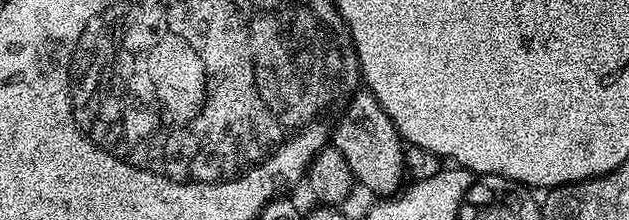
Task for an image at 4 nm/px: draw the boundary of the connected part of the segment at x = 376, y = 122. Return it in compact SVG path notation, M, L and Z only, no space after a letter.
M362 88L346 103L334 127L332 145L342 153L344 160L352 168L357 185L362 186L374 196L394 196L403 189L402 173L406 162L402 159L404 140L392 124L388 112L369 90Z

